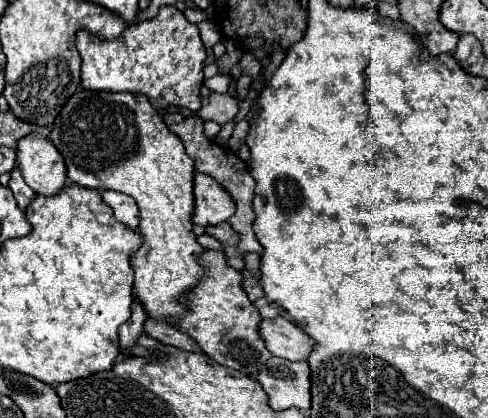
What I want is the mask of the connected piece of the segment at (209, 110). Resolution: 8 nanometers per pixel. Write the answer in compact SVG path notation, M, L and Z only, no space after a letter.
M203 92L203 96L201 96L201 108L199 108L197 116L201 120L213 120L217 124L225 124L227 120L235 118L237 110L239 110L237 98L231 98L229 94Z

